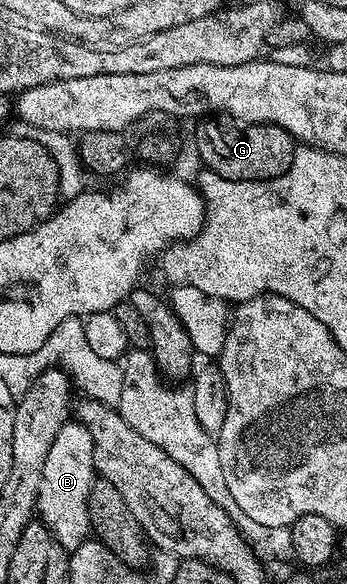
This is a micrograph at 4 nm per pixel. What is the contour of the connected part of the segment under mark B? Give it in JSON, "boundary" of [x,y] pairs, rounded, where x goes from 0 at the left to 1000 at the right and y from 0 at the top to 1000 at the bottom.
{"boundary":[[[225,719],[187,723],[133,781],[133,801],[121,801],[121,829],[104,863],[112,892],[144,904],[156,925],[167,925],[167,932],[179,932],[190,943],[219,942],[236,930],[256,926],[265,899],[254,858],[277,817],[271,753],[259,740]]]}

